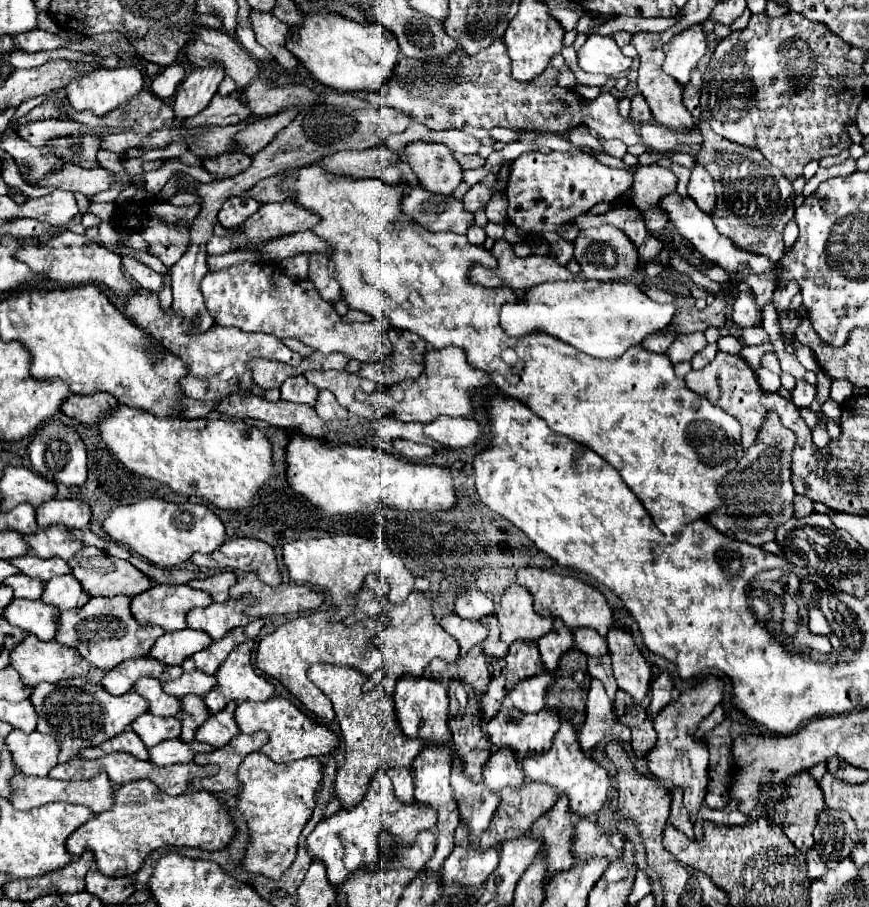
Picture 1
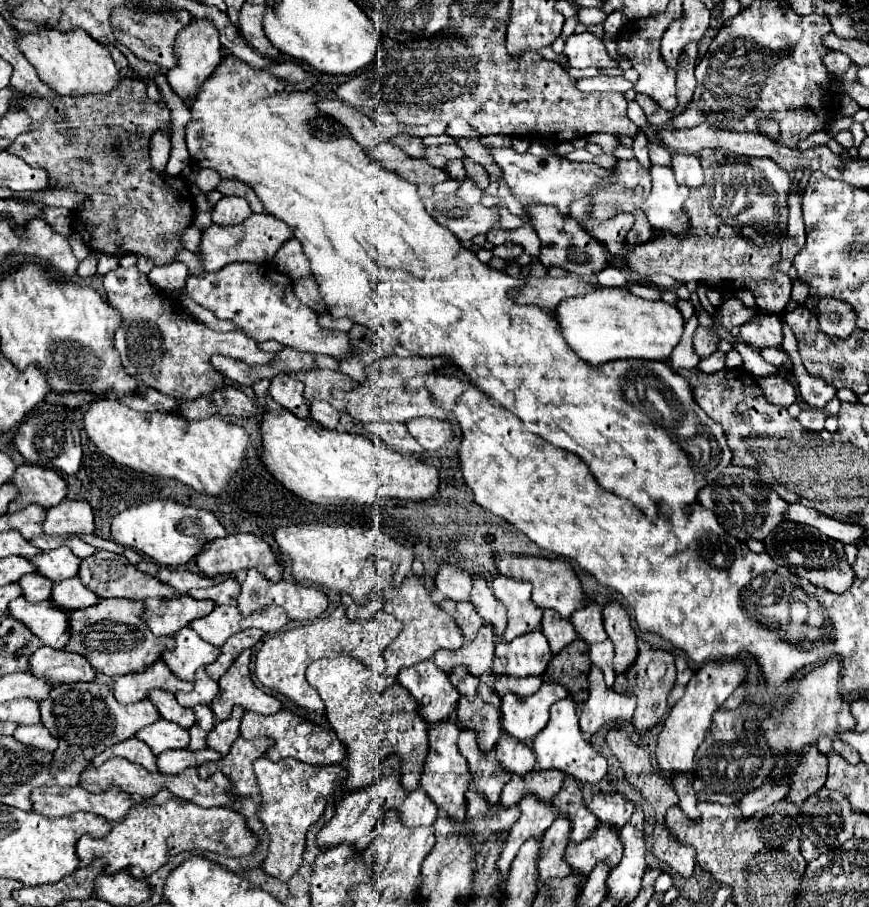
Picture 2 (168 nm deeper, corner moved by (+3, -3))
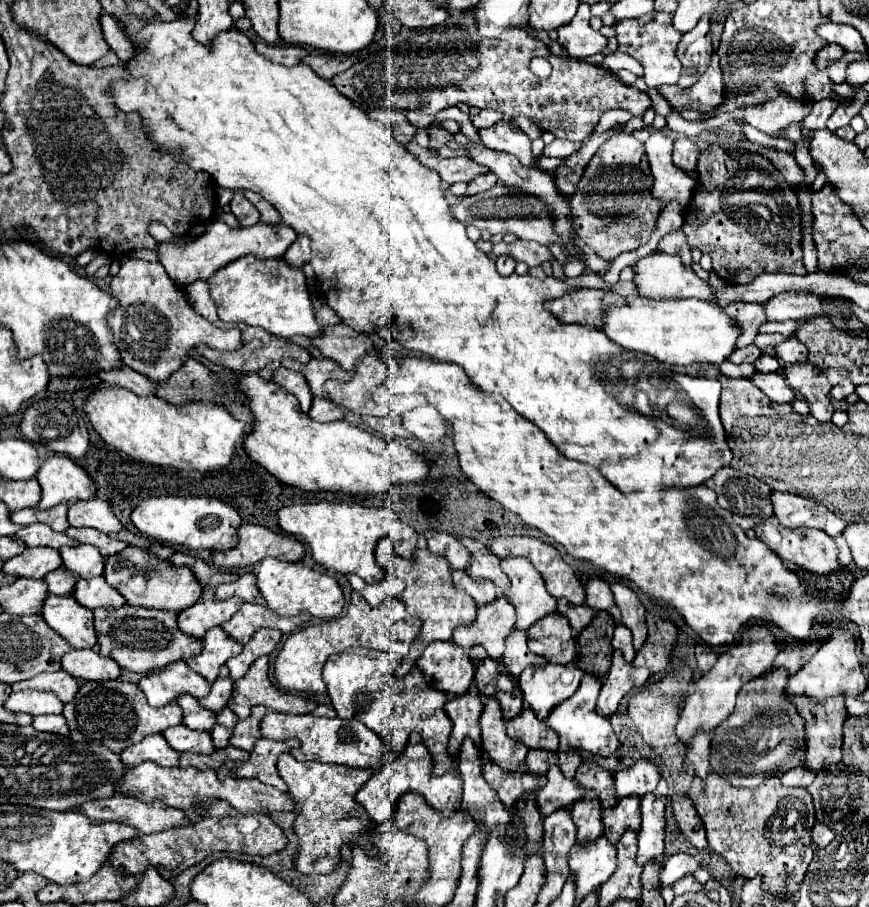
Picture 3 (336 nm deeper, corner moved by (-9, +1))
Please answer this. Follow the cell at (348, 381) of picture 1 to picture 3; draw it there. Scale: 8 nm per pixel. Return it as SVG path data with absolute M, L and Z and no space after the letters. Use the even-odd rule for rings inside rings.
M313 357L309 363L299 363L299 361L293 361L293 359L283 359L281 365L293 369L293 371L303 373L307 383L309 383L309 389L313 391L315 397L327 397L327 393L323 389L323 383L327 379L339 379L339 381L349 381L351 379L351 371L341 369L339 365L335 365L335 361L331 361L327 357L321 357L321 359Z

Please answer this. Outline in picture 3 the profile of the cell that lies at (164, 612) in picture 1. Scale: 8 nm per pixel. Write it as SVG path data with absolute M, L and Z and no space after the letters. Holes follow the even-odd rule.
M231 597L227 601L199 601L179 613L179 629L195 639L203 639L209 629L221 627L225 621L229 621L241 605L243 601L239 597Z

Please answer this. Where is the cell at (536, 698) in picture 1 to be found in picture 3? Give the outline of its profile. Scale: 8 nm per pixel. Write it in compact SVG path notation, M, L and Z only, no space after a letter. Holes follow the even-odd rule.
M513 629L505 641L505 653L503 653L503 663L507 665L507 673L513 677L519 677L519 673L527 665L545 665L547 661L535 653L529 651L527 647L527 631Z

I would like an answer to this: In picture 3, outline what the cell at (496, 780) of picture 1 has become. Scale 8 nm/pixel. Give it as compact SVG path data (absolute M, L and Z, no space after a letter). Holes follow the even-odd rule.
M523 707L523 711L507 721L507 733L515 737L517 741L523 741L529 749L547 749L557 751L559 747L559 735L551 731L551 727L545 721L539 721L535 713L529 707Z

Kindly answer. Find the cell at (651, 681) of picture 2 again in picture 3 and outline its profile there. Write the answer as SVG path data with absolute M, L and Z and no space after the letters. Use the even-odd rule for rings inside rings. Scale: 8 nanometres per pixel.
M647 613L647 627L649 627L647 641L637 651L633 665L647 667L651 669L651 673L657 673L669 667L671 643L677 639L677 627L671 621L651 613Z

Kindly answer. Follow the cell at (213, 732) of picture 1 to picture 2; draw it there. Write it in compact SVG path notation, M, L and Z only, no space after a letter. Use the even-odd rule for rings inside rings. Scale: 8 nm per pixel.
M233 707L229 719L215 721L213 729L207 735L207 747L219 751L221 755L227 755L229 753L229 747L239 737L239 723L241 723L243 713L245 711L241 707Z

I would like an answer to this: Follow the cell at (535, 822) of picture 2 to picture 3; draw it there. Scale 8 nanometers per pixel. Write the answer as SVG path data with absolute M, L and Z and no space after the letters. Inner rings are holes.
M551 765L547 771L547 785L537 793L537 805L543 815L553 813L559 807L571 807L579 797L583 797L585 789L577 785L575 779L567 779L557 765Z

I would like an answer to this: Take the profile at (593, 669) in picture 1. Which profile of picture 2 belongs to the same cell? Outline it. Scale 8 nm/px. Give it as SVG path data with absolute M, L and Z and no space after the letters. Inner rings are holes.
M603 641L603 645L593 645L589 649L589 657L591 657L591 663L599 669L603 669L603 675L605 675L605 681L607 685L611 687L613 681L615 681L615 671L613 671L613 645L611 641Z

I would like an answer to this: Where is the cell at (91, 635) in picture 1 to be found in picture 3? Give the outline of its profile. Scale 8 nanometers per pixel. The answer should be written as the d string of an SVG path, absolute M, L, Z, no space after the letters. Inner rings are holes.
M123 605L119 609L95 609L95 625L99 653L117 661L121 669L129 669L135 673L151 673L163 669L169 663L197 657L203 649L203 643L199 639L187 637L177 627L175 611L159 611L131 605Z

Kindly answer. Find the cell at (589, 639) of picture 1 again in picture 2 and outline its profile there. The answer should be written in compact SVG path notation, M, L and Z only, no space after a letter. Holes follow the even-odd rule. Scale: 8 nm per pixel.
M589 601L583 609L575 611L571 615L571 623L573 623L577 635L583 641L587 641L587 645L603 643L607 639L607 633L603 629L603 619L601 619L601 607L593 601Z

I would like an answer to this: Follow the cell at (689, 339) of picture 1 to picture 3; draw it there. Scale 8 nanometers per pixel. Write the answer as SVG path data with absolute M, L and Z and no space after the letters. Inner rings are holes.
M731 303L723 309L725 313L729 313L729 317L739 325L739 329L743 331L743 335L737 341L737 347L747 347L755 341L755 337L759 335L759 325L765 323L765 313L763 307L759 303Z

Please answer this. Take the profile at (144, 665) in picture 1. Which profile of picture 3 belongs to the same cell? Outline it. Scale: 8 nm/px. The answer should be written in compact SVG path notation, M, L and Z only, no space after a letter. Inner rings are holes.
M179 661L175 665L167 665L161 671L153 671L145 675L139 681L139 687L147 695L149 705L163 707L179 699L179 695L187 693L195 699L203 699L209 695L211 685L195 671L187 667L185 661Z

